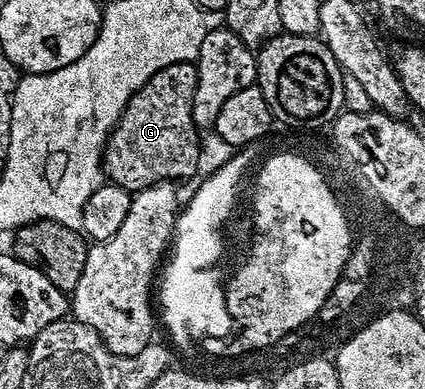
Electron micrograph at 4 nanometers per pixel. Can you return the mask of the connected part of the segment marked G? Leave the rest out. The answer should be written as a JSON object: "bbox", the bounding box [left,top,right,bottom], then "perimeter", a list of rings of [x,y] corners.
{"bbox":[103,61,203,189],"perimeter":[[[180,61],[171,63],[155,75],[151,75],[151,79],[147,79],[145,86],[134,93],[120,121],[105,142],[103,173],[112,184],[123,189],[127,185],[144,185],[147,189],[152,186],[149,181],[154,185],[160,183],[157,177],[162,177],[164,181],[169,182],[169,173],[181,173],[181,169],[189,169],[189,165],[193,165],[193,157],[199,161],[202,160],[203,149],[197,146],[199,130],[193,121],[193,92],[196,82],[196,64],[192,61]]]}

